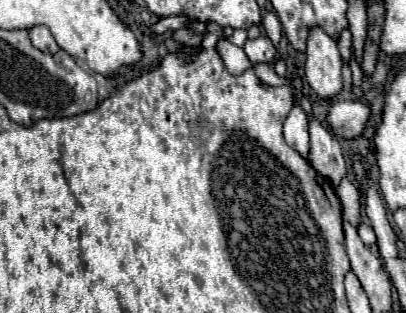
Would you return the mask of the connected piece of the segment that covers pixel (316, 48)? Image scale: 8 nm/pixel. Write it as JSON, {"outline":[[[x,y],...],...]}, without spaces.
{"outline":[[[312,27],[306,41],[306,81],[324,99],[332,99],[342,89],[342,59],[336,41],[322,31]]]}

